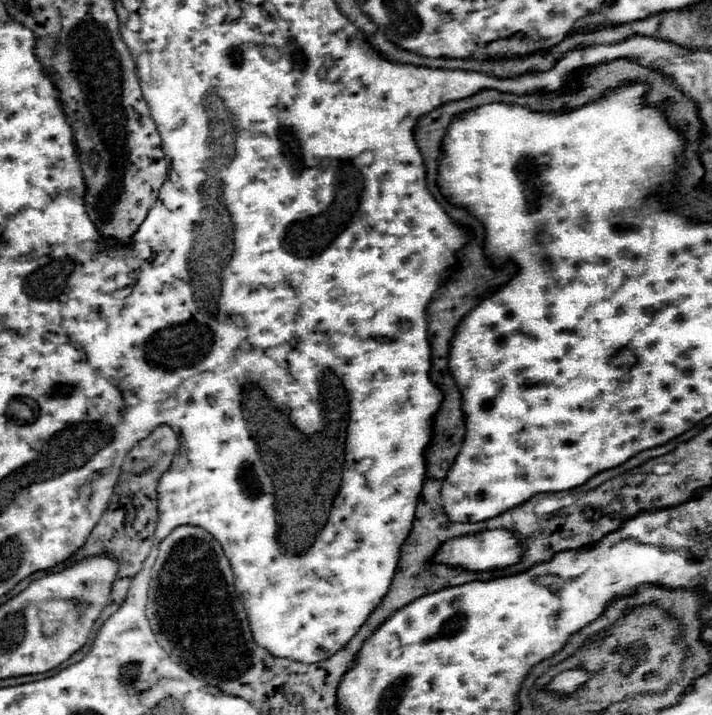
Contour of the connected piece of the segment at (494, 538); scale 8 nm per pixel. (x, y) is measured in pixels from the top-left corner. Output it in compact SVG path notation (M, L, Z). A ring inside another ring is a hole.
M495 529L495 531L483 531L479 535L463 535L463 537L451 539L441 545L435 559L439 559L439 563L447 563L453 567L465 567L471 571L489 571L489 569L513 565L521 559L521 555L523 555L523 547L521 547L519 537L513 531Z

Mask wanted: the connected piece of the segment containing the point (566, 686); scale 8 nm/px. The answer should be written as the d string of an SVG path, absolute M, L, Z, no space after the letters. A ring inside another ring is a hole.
M565 671L565 673L557 675L557 677L549 683L549 689L557 691L557 693L571 693L571 691L575 691L585 679L587 679L587 673L585 673L585 671Z

